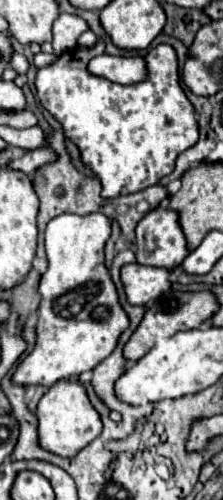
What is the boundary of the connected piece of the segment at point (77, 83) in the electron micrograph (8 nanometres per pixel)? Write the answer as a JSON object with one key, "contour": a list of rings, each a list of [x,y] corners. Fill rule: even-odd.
{"contour":[[[98,40],[92,48],[76,46],[70,52],[64,52],[52,62],[38,70],[36,92],[40,104],[62,124],[64,134],[80,148],[82,162],[88,164],[102,182],[104,198],[118,198],[124,194],[140,192],[148,186],[154,186],[160,178],[168,176],[174,170],[178,154],[192,148],[198,142],[200,130],[196,122],[196,110],[186,98],[180,76],[178,76],[178,58],[176,50],[170,44],[160,44],[150,50],[148,58],[148,80],[134,86],[120,86],[106,78],[98,78],[88,72],[88,62],[94,56],[104,52],[104,40]]]}

